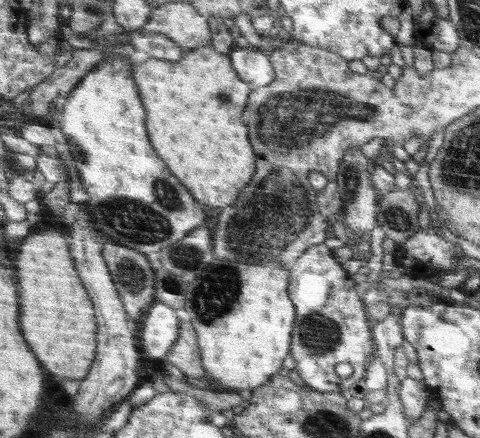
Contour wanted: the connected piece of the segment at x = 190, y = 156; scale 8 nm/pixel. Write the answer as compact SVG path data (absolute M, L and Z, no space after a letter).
M205 46L191 50L189 53L185 53L185 57L179 61L164 60L159 58L150 57L143 63L138 63L135 66L135 79L141 89L141 97L145 101L145 107L150 112L150 136L154 140L154 146L158 148L160 156L170 164L170 168L174 170L174 174L194 192L194 196L198 196L198 200L202 200L202 204L208 204L208 206L220 206L220 208L226 208L226 206L232 206L236 204L242 188L246 186L246 182L252 178L254 170L256 170L256 156L254 156L254 150L252 150L252 144L248 140L248 130L242 122L242 110L246 108L246 98L250 95L250 85L242 80L237 68L233 65L233 58L231 55L227 55L218 52L213 46Z

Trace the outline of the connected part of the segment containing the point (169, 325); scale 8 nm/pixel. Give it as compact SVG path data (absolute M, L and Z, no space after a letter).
M158 300L145 316L139 331L144 356L152 360L166 360L181 335L180 316L176 308Z

